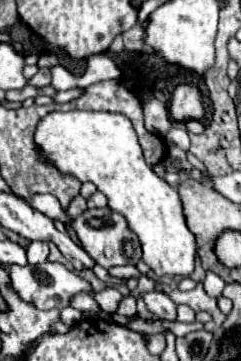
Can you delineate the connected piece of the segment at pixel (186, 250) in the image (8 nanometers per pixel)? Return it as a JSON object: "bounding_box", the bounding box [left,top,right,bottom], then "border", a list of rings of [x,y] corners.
{"bounding_box":[34,111,196,277],"border":[[[52,111],[36,125],[34,143],[42,163],[82,183],[94,183],[108,197],[108,207],[122,213],[138,235],[142,259],[156,275],[188,277],[194,271],[196,241],[186,227],[178,191],[146,163],[128,117],[104,111]]]}

